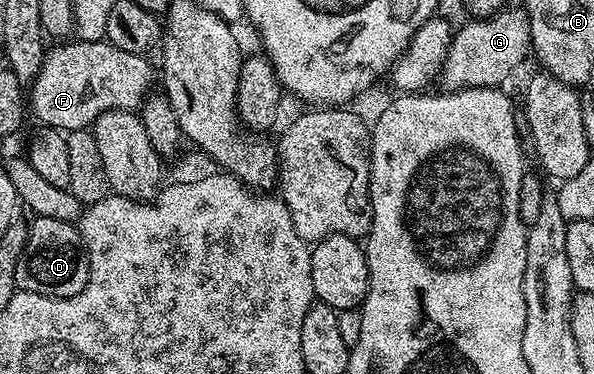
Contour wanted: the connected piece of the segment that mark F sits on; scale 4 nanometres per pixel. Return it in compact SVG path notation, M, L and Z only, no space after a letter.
M74 40L72 44L66 44L70 42L64 42L62 46L58 46L54 49L52 47L45 53L44 64L40 68L39 74L32 81L31 86L28 90L28 108L29 111L40 120L38 121L41 125L50 128L57 128L63 132L76 131L82 128L88 128L93 125L93 122L102 113L108 112L126 112L129 110L136 110L141 107L144 103L144 97L149 95L150 89L148 88L152 84L152 68L148 65L149 57L147 55L135 56L130 54L126 50L118 50L118 46L114 46L107 40Z

